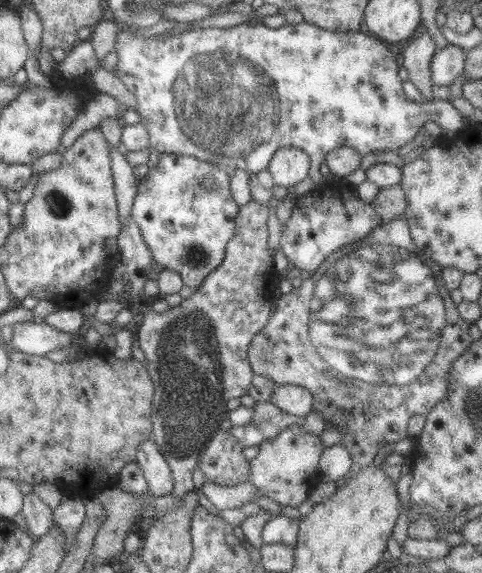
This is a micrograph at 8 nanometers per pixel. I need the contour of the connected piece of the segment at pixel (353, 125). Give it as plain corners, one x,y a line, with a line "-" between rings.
251,20
249,22
244,22
242,24
237,24
236,26
230,27
230,28
215,28
215,27
208,27
208,28
192,28
190,30
186,30
186,32
182,32
180,34
172,34
172,36
168,36
167,33
160,35
158,37
149,37
149,38
143,38
134,36
134,32
136,29
128,29
127,27
120,27
120,30
118,30
117,34
117,40
115,43
116,49
114,50
113,56
114,56
114,64
117,66
119,72
118,77
123,81
123,84
126,85
126,87
134,94
135,99
135,110
140,115
140,119
142,120
141,123
146,127
146,130
148,131
148,135
150,135
150,147
149,149
156,150
160,152
160,155
166,153
166,154
172,154
174,155
182,155
182,156
190,156
195,157
199,161
204,161
210,165
216,165
223,168
226,167
235,167
239,168
240,170
246,170
248,174
258,174
258,172
262,170
267,170
268,164
271,163
272,158
274,157
274,154
278,152
278,149
286,148
286,147
292,147
292,148
298,148
302,149
308,156
310,156
310,170
309,170
309,177
314,180
316,183
321,183
324,181
323,176
320,173
320,166
322,163
325,163
325,157
330,153
330,151
333,151
337,148
350,148
354,150
354,152
364,156
368,155
368,153
376,153
376,152
391,152
391,153
398,153
398,150
402,147
404,147
407,143
410,143
422,130
422,126
424,124
429,123
430,121
435,122
438,124
444,133
445,139
454,140
456,138
459,138
460,133
466,129
464,123
462,123
462,115
458,112
458,109
452,105
452,102
449,100
434,100
432,102
420,102
416,103
414,101
410,101
408,97
406,97
406,94
404,94
404,90
402,90
402,79
400,78
400,75
398,74
398,69
400,69
400,66
398,66
398,61
396,60
395,56
395,49
388,46
384,41
377,39
374,35
371,33
364,34
360,31
352,31
352,32
334,32
327,29
322,29
321,27
312,25
311,23
308,23
306,21
299,23
299,24
285,24
284,26
280,28
268,28
266,25
264,25
261,21

